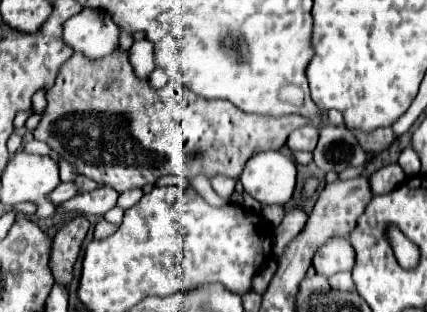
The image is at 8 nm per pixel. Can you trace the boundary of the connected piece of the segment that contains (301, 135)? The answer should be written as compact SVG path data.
M303 126L293 130L293 134L287 138L287 148L289 150L315 150L317 146L317 130L313 126Z

